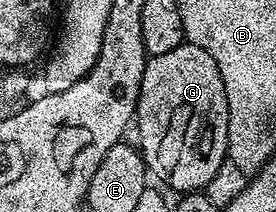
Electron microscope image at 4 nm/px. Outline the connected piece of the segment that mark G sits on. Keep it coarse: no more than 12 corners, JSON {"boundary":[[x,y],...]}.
{"boundary":[[148,56],[134,132],[151,175],[204,190],[228,154],[214,58]]}

